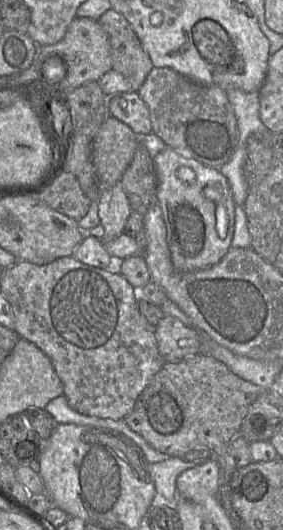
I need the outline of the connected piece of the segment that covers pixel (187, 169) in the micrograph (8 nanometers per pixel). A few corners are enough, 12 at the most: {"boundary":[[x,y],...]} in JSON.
{"boundary":[[166,147],[153,158],[171,261],[189,272],[231,247],[228,179]]}

